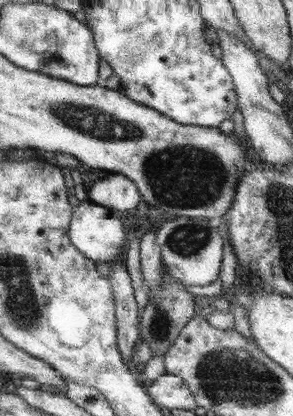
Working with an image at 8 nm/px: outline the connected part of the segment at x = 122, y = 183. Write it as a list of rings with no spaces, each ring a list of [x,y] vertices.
[[[111,173],[88,190],[89,201],[114,210],[132,210],[142,198],[138,187],[128,177]]]

